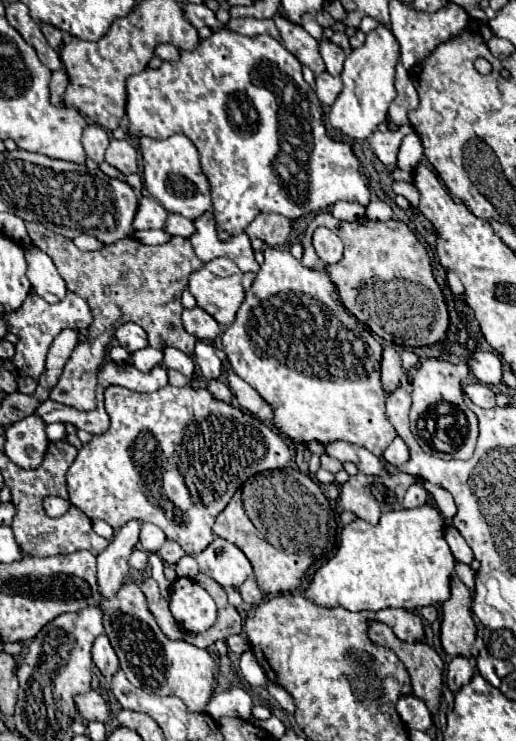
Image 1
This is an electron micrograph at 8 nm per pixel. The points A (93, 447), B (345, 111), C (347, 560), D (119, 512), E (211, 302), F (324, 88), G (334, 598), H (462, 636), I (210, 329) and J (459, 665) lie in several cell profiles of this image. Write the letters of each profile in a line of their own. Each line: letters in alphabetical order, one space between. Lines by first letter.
A D
B
C G
E
F
H
I
J

